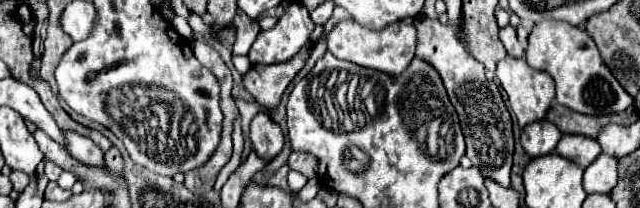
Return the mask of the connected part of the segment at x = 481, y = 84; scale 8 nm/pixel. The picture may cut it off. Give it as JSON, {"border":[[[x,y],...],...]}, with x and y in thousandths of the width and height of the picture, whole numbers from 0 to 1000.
{"border":[[[650,77],[644,106],[653,144],[650,269],[669,288],[688,346],[703,490],[716,538],[719,606],[728,663],[728,750],[756,856],[797,904],[797,808],[803,740],[800,567],[778,413],[759,385],[756,317],[750,317],[750,298],[744,298],[738,260],[731,260],[728,221],[713,183],[713,154],[703,115],[688,115],[688,96],[672,96],[669,77]]]}

